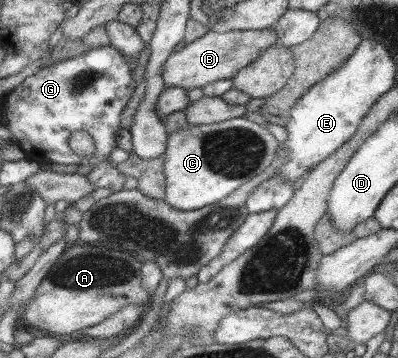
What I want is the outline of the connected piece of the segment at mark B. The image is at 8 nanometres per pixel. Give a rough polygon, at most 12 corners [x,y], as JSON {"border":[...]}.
{"border":[[272,28],[208,30],[161,66],[162,120],[186,92],[230,80],[265,48]]}

